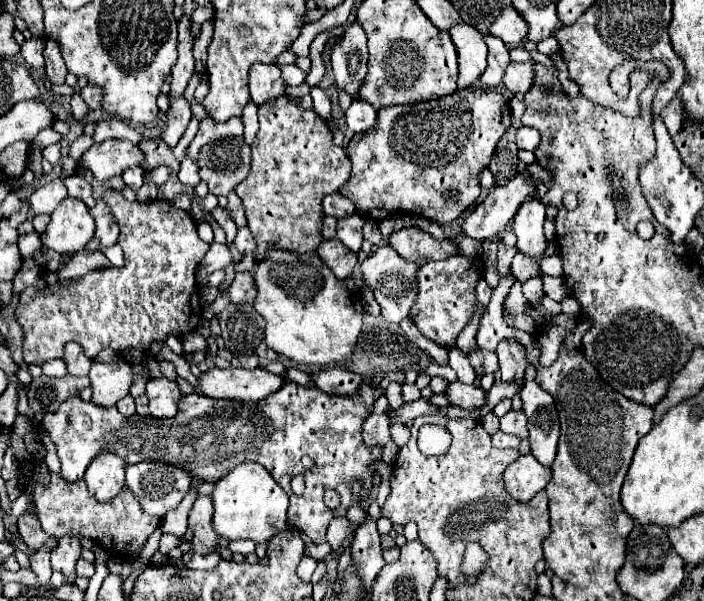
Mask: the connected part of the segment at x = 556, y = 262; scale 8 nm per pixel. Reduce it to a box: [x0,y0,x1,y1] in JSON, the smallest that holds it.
[541,257,563,277]

